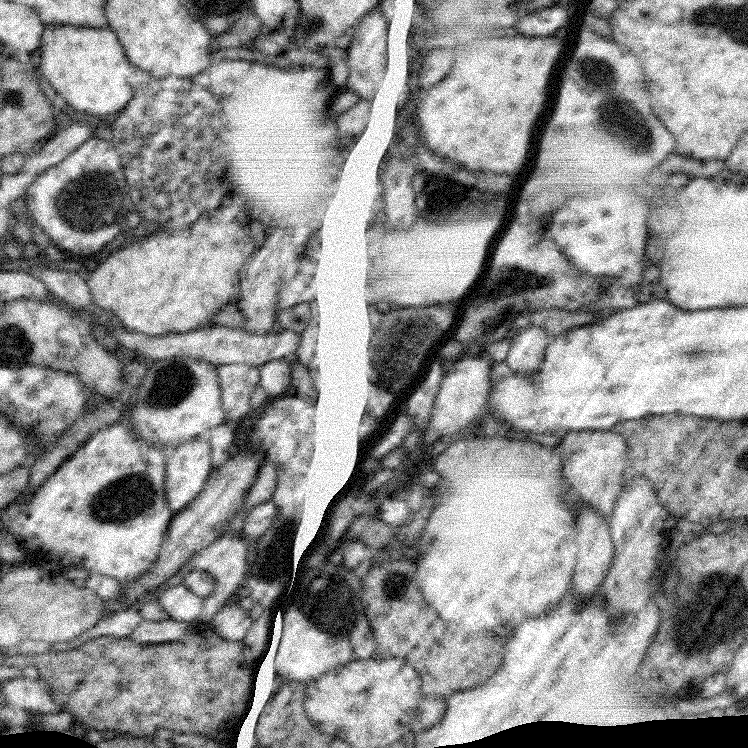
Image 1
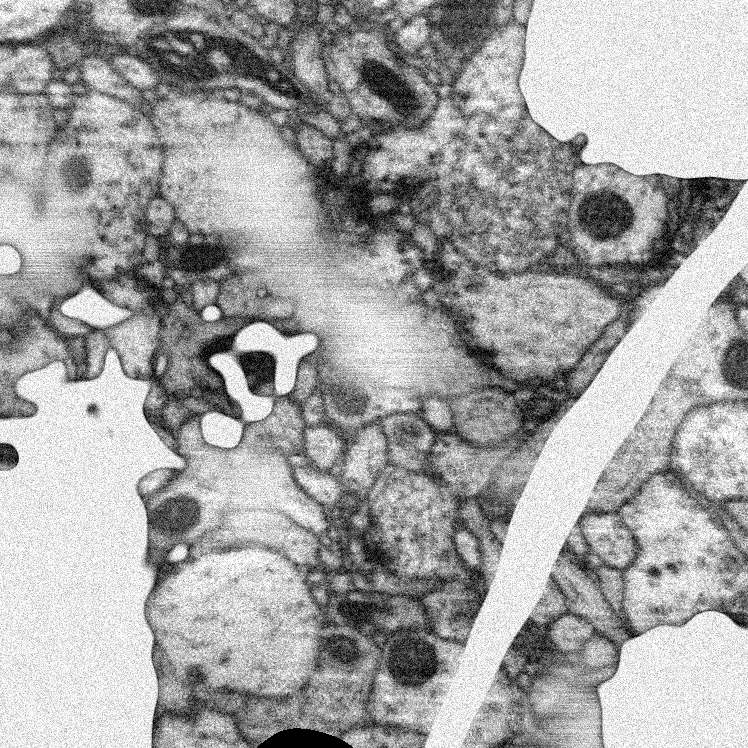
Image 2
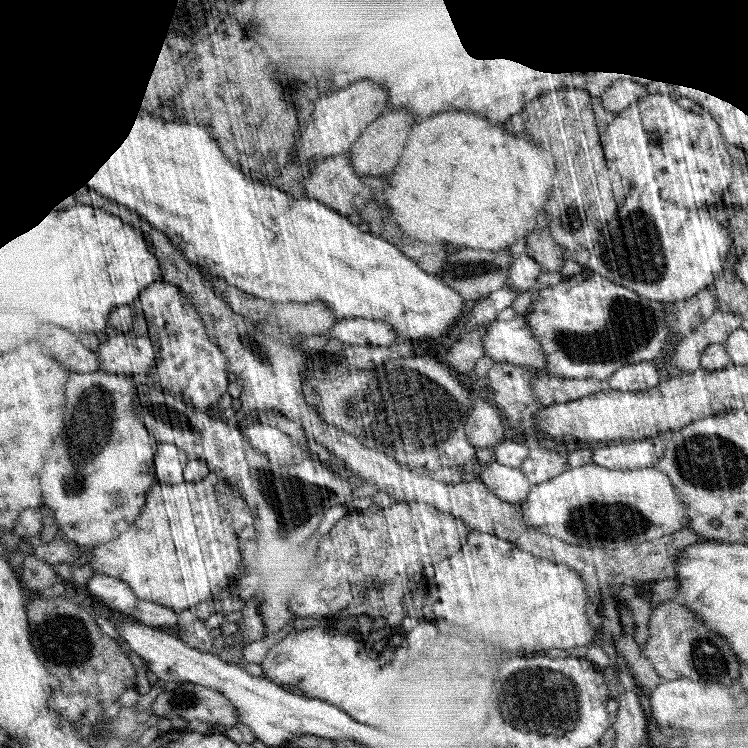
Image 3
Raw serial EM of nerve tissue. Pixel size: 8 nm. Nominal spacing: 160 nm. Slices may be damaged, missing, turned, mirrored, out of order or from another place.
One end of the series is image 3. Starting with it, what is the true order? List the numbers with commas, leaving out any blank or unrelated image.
3, 1, 2

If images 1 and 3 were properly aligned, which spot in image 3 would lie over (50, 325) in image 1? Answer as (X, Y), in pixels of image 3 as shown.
(654, 642)

